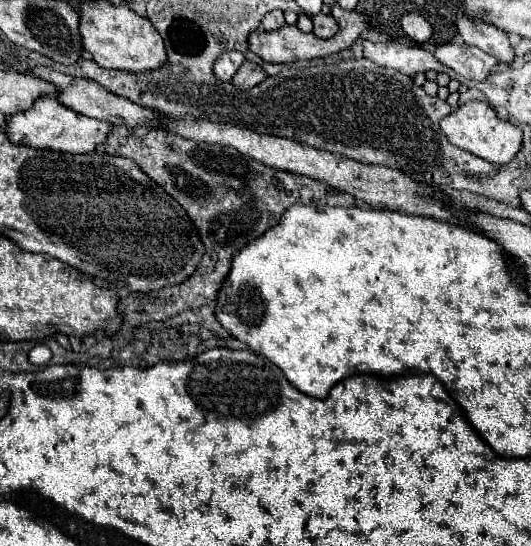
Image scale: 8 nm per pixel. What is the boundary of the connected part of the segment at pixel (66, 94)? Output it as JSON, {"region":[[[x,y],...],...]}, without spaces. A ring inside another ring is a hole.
{"region":[[[39,66],[33,70],[35,76],[43,78],[43,80],[49,80],[51,84],[57,86],[57,100],[83,114],[83,116],[89,116],[89,118],[95,118],[95,120],[105,120],[105,122],[111,122],[111,124],[123,124],[127,128],[133,128],[133,126],[149,126],[149,128],[157,128],[159,126],[159,114],[149,110],[149,108],[143,108],[143,106],[137,106],[133,102],[129,102],[127,98],[121,98],[121,96],[115,96],[111,92],[107,92],[103,86],[99,86],[97,82],[93,80],[85,80],[85,78],[71,78],[71,76],[65,76],[61,72],[55,72],[51,68],[45,68],[45,66]]]}

